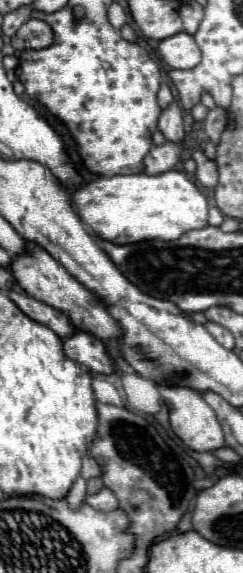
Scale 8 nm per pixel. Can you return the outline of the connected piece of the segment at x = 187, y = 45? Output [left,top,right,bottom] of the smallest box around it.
[158,33,200,69]

